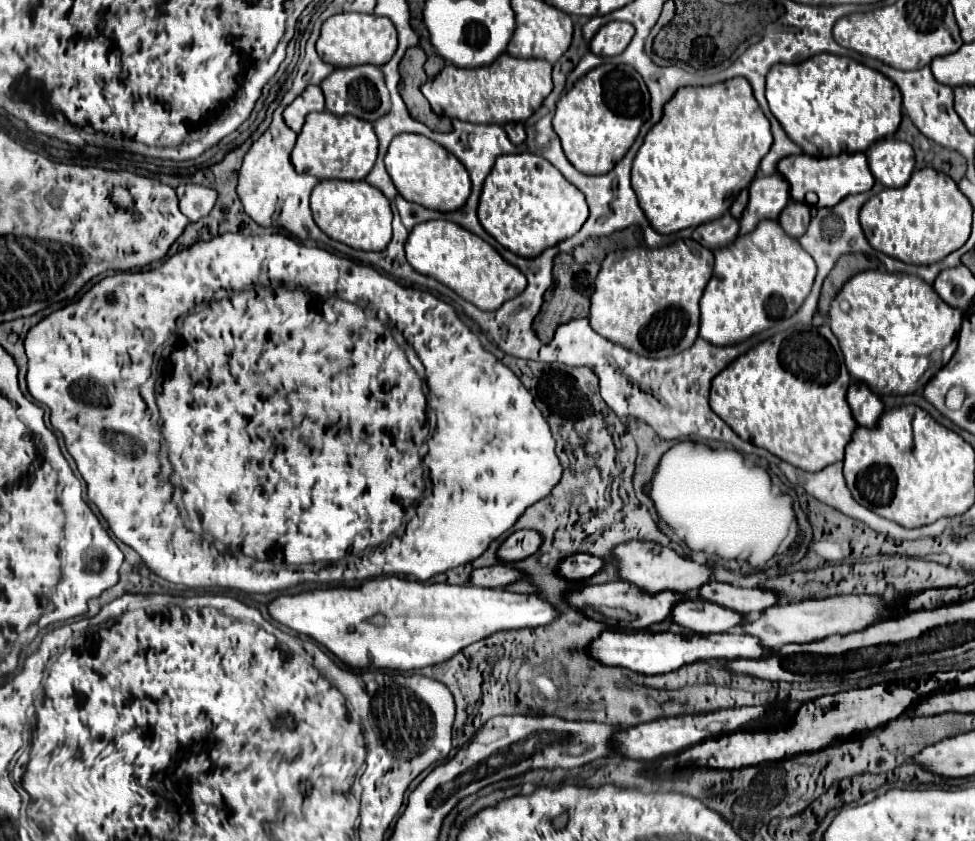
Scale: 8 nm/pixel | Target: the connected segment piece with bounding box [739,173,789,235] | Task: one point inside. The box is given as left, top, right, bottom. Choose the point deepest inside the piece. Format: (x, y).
(768, 196)

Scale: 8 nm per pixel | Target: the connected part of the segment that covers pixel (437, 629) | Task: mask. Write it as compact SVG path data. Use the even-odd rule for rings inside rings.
M385 577L355 589L337 587L281 595L269 603L269 615L277 623L315 639L349 667L411 671L443 663L463 647L497 631L549 625L561 611L535 593L517 595L501 589ZM375 615L385 617L383 627L371 623Z

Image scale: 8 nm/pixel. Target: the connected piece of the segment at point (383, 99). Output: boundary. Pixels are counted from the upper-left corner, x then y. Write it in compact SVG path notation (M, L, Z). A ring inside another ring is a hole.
M357 65L357 67L347 67L347 69L335 69L329 77L323 79L321 91L325 95L325 109L335 115L351 113L355 117L375 123L391 107L389 91L385 89L383 75L379 71L379 67L375 67L375 65Z

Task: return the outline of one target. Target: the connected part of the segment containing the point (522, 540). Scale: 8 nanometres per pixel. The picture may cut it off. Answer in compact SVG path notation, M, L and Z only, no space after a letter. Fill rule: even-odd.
M515 531L513 535L507 537L507 541L501 545L499 549L499 559L505 563L511 561L521 561L527 559L531 555L535 555L539 551L539 547L543 545L543 535L537 531Z

